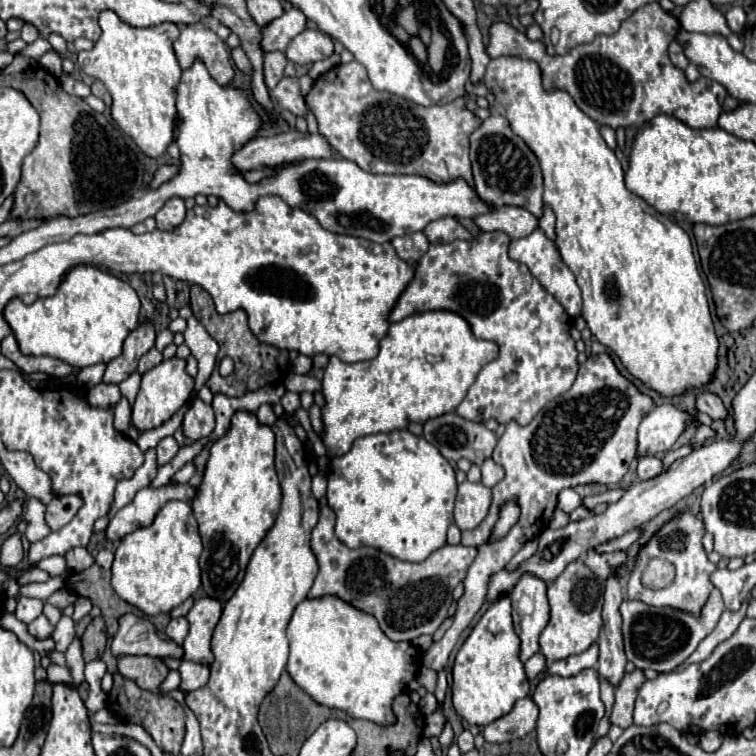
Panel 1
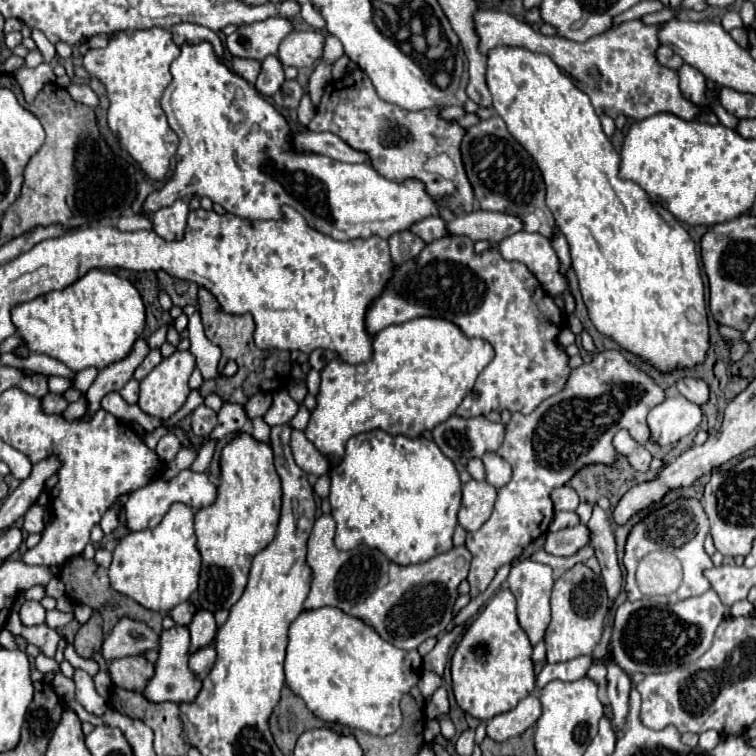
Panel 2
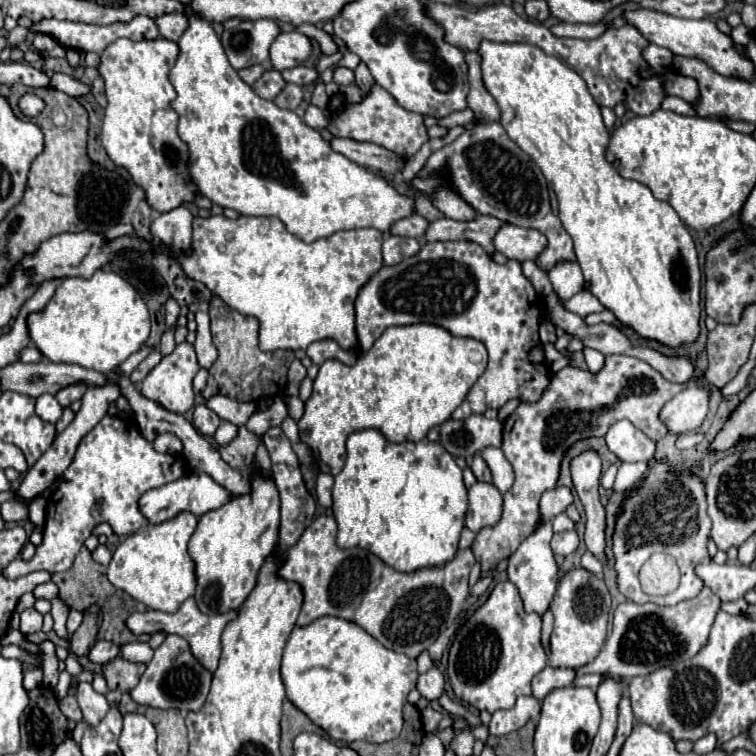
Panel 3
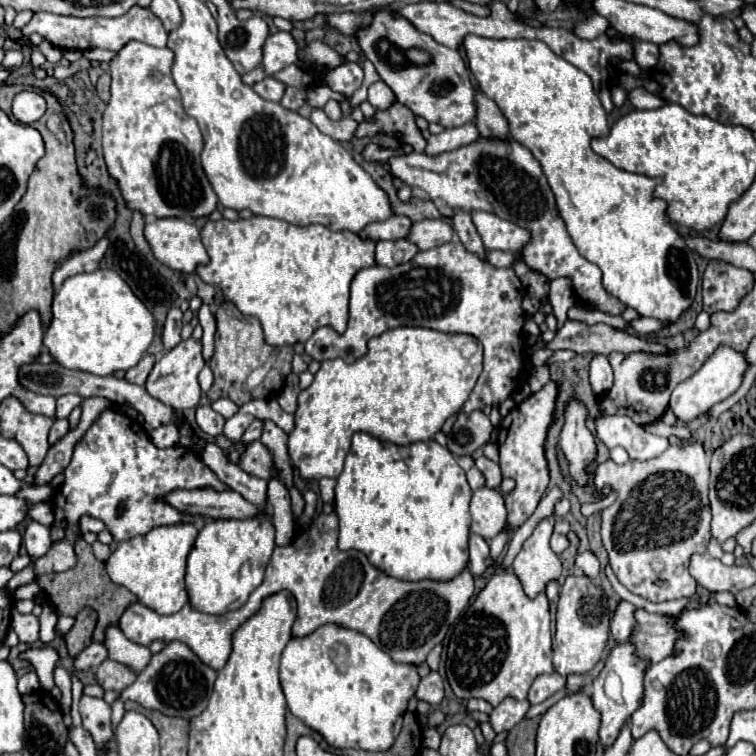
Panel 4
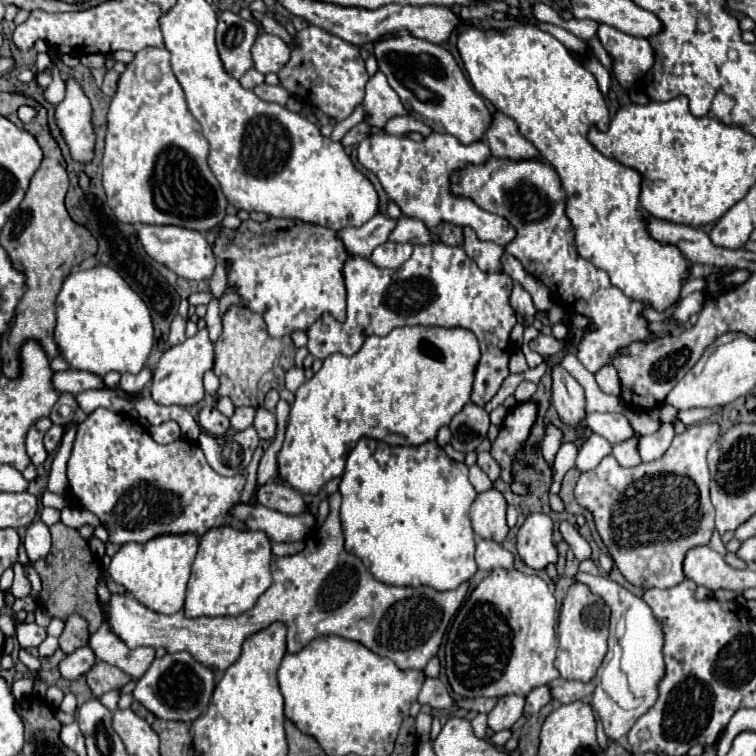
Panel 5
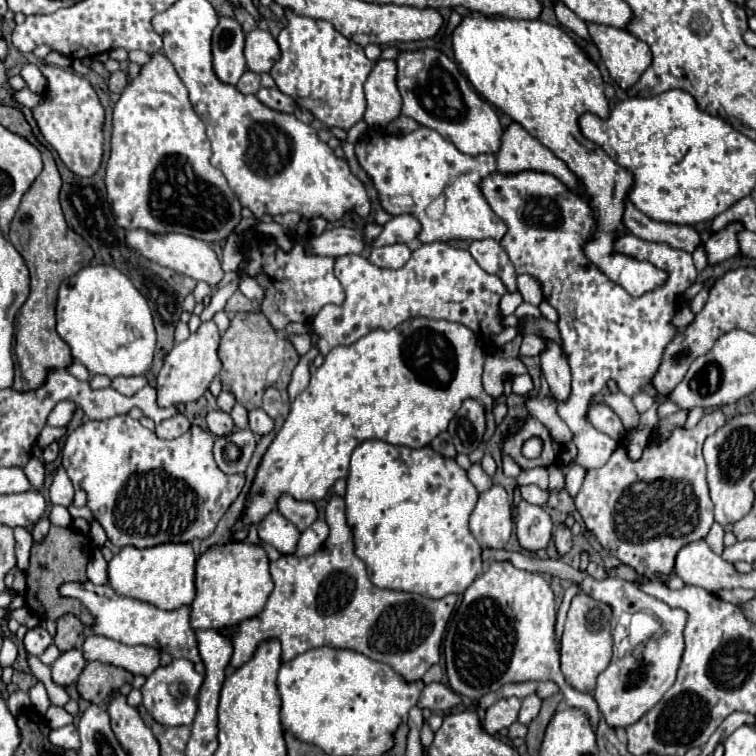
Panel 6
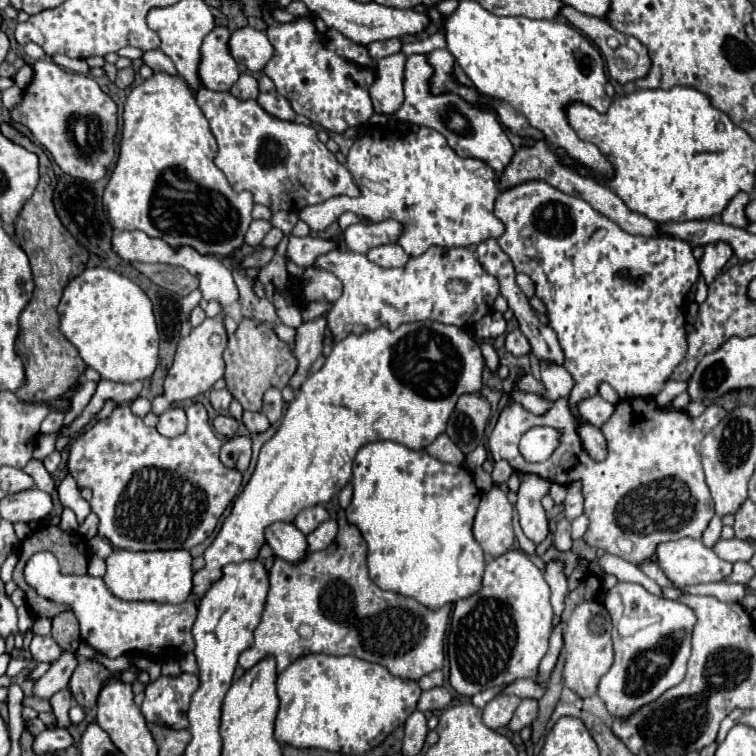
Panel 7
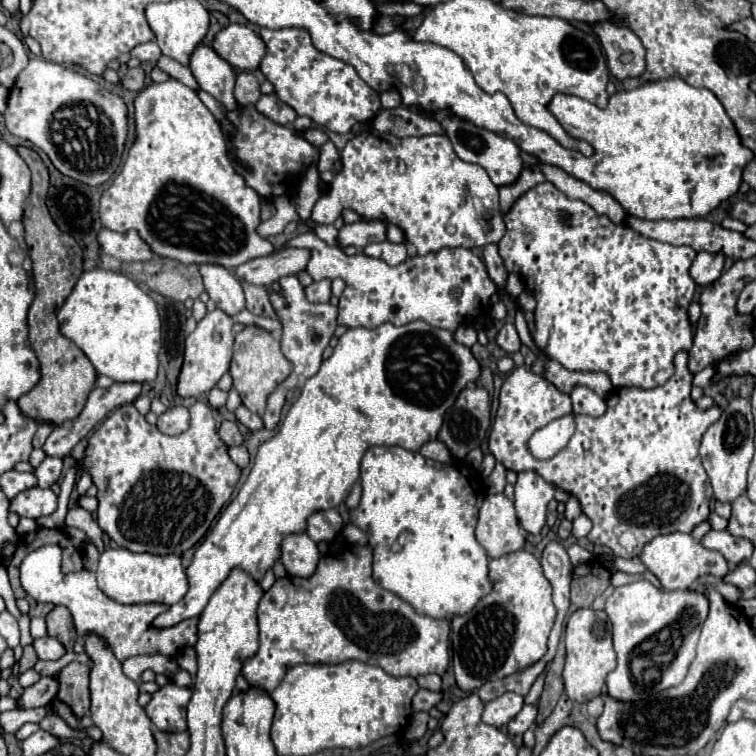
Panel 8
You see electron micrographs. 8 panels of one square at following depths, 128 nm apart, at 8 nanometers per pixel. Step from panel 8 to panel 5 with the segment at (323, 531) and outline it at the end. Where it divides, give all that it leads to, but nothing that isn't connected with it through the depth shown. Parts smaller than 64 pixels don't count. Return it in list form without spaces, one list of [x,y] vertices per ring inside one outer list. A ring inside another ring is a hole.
[[[266,482],[264,486],[260,486],[256,490],[256,502],[282,514],[300,514],[306,510],[302,494],[298,494],[292,486],[276,482]]]

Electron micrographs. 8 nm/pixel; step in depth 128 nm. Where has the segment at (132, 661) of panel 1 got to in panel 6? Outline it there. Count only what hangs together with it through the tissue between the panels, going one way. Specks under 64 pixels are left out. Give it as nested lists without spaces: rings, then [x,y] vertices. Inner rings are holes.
[[[88,662],[78,678],[78,692],[92,704],[102,704],[112,690],[118,690],[122,684],[132,680],[134,676],[124,668],[102,662]]]

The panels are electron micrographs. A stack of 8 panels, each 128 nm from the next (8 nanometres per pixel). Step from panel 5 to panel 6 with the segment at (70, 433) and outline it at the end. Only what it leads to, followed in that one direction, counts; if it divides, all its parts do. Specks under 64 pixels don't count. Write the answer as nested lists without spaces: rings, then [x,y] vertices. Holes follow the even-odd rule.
[[[58,466],[56,474],[54,474],[54,480],[52,480],[52,486],[50,486],[50,500],[52,500],[52,504],[70,506],[72,498],[74,498],[72,482],[70,482],[66,470],[62,466]]]

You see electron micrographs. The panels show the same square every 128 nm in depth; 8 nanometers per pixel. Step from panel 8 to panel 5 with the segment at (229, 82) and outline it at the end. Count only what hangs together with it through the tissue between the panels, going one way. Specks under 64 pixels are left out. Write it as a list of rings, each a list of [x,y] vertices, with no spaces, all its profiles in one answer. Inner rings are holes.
[[[230,10],[222,12],[216,28],[216,44],[224,68],[240,78],[246,70],[254,66],[252,62],[252,46],[258,38],[258,24],[244,20],[240,14]]]

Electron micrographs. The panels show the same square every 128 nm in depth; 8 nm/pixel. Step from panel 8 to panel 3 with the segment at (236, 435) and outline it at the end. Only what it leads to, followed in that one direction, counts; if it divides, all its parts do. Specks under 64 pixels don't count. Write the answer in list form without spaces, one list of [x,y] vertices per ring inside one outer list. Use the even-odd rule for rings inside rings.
[[[200,404],[194,408],[194,420],[192,420],[194,428],[206,436],[206,438],[212,438],[212,434],[216,432],[216,428],[220,426],[220,418],[218,414],[214,414],[206,404]]]

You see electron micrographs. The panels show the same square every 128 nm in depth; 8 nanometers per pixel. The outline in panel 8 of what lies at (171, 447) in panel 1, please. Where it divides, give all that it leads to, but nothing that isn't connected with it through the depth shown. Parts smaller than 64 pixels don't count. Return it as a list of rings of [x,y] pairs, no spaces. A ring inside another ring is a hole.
[[[174,406],[174,408],[168,408],[162,416],[158,416],[158,430],[162,434],[168,434],[168,436],[176,436],[176,434],[182,434],[186,428],[188,428],[188,410],[184,406]]]

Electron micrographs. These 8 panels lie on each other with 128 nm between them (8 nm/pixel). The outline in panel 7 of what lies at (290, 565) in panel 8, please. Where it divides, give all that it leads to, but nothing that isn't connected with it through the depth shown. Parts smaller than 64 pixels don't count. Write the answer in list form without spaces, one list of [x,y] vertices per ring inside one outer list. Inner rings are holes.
[[[274,522],[264,536],[274,554],[286,562],[298,562],[306,556],[306,536],[292,522]]]

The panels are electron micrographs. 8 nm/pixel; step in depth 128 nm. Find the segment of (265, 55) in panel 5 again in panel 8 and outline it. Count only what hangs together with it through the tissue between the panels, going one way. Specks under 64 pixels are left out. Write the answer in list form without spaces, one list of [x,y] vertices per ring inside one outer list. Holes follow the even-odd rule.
[[[242,24],[222,28],[214,36],[212,48],[236,70],[254,72],[260,66],[260,58],[264,58],[264,42],[252,28]]]

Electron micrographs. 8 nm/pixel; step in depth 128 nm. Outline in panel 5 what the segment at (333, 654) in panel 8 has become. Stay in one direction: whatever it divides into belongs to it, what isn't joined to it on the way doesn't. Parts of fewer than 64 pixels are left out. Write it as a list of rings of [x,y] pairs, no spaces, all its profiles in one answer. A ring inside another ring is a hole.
[[[334,492],[329,497],[330,512],[324,520],[322,526],[318,526],[306,540],[304,540],[304,548],[298,554],[292,556],[274,556],[272,558],[272,586],[258,598],[256,606],[240,616],[200,616],[200,618],[188,618],[184,614],[184,610],[172,614],[172,616],[164,616],[158,614],[150,608],[146,608],[144,604],[140,604],[134,596],[118,596],[112,594],[110,598],[110,606],[106,606],[104,610],[108,610],[110,616],[110,624],[112,630],[130,646],[152,646],[152,648],[166,648],[168,652],[180,652],[186,650],[190,652],[198,662],[202,662],[204,666],[214,666],[218,670],[226,670],[232,662],[236,662],[236,658],[240,656],[240,648],[242,642],[266,628],[270,622],[274,620],[282,620],[288,626],[288,652],[298,652],[302,650],[310,640],[314,640],[316,636],[322,634],[338,634],[342,638],[350,638],[356,640],[360,644],[364,644],[366,648],[370,648],[372,652],[376,652],[378,656],[386,656],[390,658],[398,668],[406,670],[406,668],[414,668],[414,670],[424,670],[424,666],[428,664],[428,660],[438,652],[442,636],[446,632],[446,626],[450,622],[450,618],[456,614],[456,610],[460,608],[462,600],[468,594],[470,582],[462,582],[458,588],[454,590],[446,590],[446,592],[438,592],[430,586],[418,586],[418,588],[410,588],[410,586],[392,586],[392,584],[384,584],[380,580],[376,580],[366,566],[362,564],[362,560],[354,554],[348,554],[344,550],[344,536],[342,536],[342,528],[340,528],[340,494]]]

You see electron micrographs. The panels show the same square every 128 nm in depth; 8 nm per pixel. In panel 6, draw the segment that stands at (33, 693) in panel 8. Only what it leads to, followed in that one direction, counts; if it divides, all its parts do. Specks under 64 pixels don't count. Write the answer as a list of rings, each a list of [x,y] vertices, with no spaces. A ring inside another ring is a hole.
[[[68,650],[62,652],[60,658],[52,664],[52,680],[60,686],[68,686],[74,684],[76,678],[80,676],[80,672],[86,666],[86,658],[82,654],[82,650]]]

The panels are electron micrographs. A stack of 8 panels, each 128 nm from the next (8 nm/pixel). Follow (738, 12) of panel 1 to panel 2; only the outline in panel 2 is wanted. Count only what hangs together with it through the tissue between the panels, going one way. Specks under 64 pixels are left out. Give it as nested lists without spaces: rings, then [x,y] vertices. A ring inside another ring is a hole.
[[[730,10],[730,12],[722,18],[722,28],[724,28],[726,32],[730,32],[732,28],[742,28],[742,18],[740,18],[740,14]]]

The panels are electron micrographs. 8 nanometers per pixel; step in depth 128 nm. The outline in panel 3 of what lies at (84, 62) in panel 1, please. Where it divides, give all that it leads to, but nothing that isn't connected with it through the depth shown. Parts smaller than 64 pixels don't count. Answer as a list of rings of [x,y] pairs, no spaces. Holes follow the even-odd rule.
[[[162,36],[140,42],[120,38],[100,54],[98,64],[108,98],[100,134],[102,146],[112,162],[124,166],[134,182],[144,188],[148,204],[158,212],[168,212],[184,202],[192,202],[194,192],[198,192],[188,176],[188,148],[176,132],[178,114],[170,108],[176,92],[168,80],[168,72],[178,52],[176,42]]]

